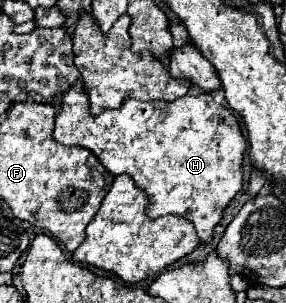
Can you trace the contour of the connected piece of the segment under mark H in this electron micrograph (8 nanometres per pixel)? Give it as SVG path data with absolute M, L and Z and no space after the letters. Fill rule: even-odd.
M69 89L63 95L63 105L55 119L53 137L63 145L87 147L101 159L101 163L113 175L127 173L139 189L143 189L149 199L149 217L161 215L183 215L193 221L201 241L211 241L213 227L219 223L223 209L237 195L243 185L243 155L247 141L241 133L237 117L223 105L215 103L209 93L185 95L171 103L167 101L137 101L125 99L119 109L105 109L99 115L89 113L89 95L85 89Z

